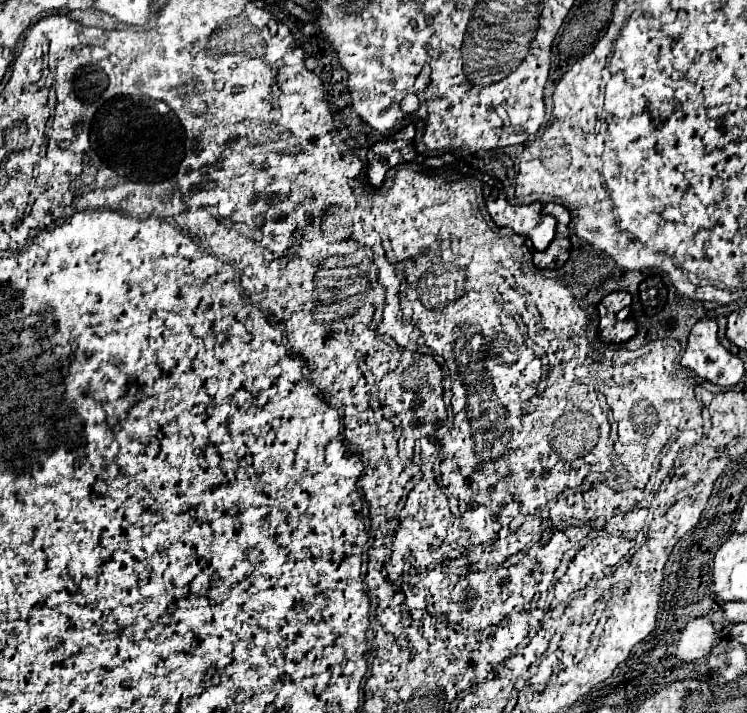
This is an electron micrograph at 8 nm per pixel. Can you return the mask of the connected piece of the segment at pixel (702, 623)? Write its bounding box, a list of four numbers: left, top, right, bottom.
[676,618,720,662]

